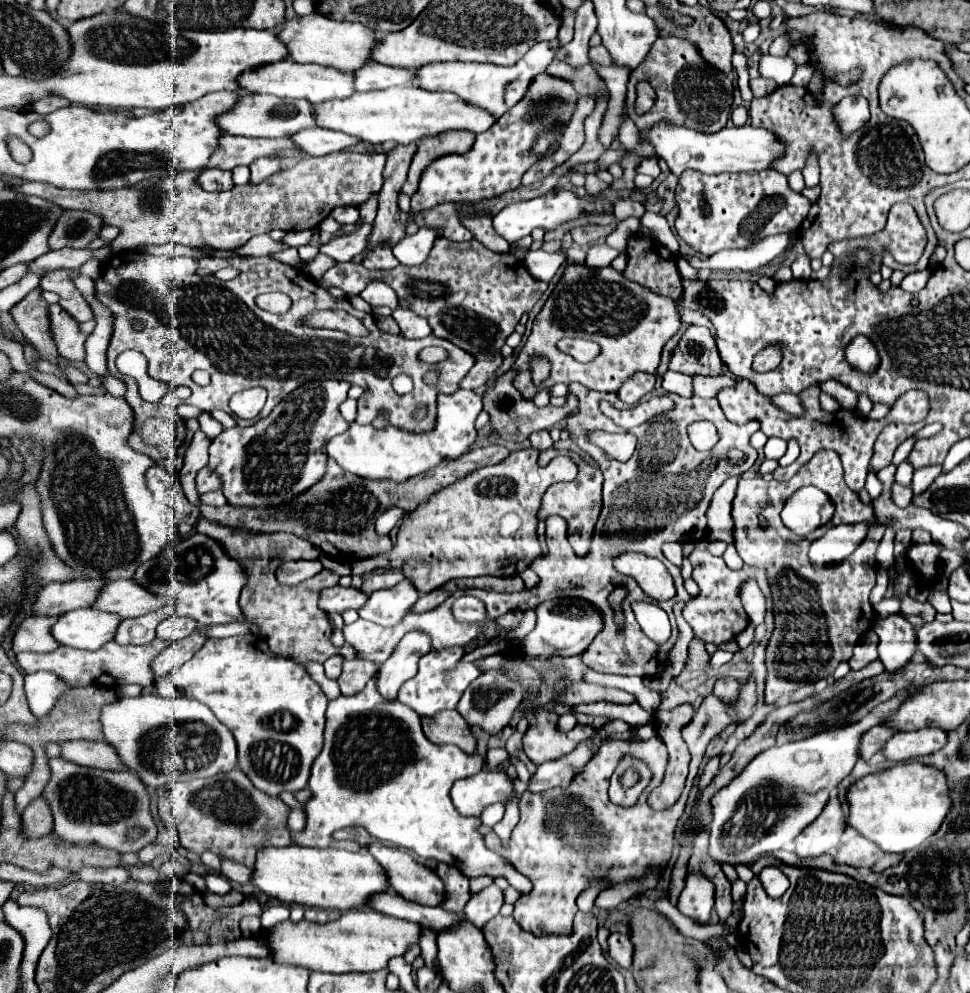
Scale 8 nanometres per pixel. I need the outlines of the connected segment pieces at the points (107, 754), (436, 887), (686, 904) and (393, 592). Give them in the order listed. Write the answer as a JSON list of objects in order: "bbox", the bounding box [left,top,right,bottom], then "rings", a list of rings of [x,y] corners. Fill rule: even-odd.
[{"bbox":[63,741,127,771],"rings":[[[65,741],[63,747],[63,759],[75,761],[83,767],[103,769],[103,771],[125,771],[127,765],[119,761],[119,755],[115,747],[103,743],[103,741]]]},{"bbox":[367,841,445,907],"rings":[[[379,841],[367,845],[367,851],[387,869],[387,875],[391,877],[391,889],[395,889],[399,895],[431,907],[445,901],[445,883],[441,877],[433,869],[417,863],[409,853]]]},{"bbox":[677,873,715,925],"rings":[[[689,873],[687,885],[677,899],[677,909],[685,917],[703,925],[709,921],[709,915],[711,915],[713,895],[715,895],[715,889],[711,881],[707,881],[705,877],[699,877],[699,873]]]},{"bbox":[359,579,419,627],"rings":[[[405,579],[399,585],[383,591],[375,591],[369,595],[367,603],[359,609],[361,619],[371,619],[381,627],[393,627],[401,623],[401,619],[415,605],[419,593]]]}]

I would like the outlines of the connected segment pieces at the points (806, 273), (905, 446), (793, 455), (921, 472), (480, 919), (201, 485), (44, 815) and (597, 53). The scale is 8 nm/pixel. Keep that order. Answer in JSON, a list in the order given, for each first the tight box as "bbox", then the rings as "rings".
[{"bbox":[791,255,811,280],"rings":[[[807,255],[797,257],[797,261],[791,265],[793,277],[797,280],[808,280],[811,276],[810,258]]]},{"bbox":[893,437,915,465],"rings":[[[909,437],[907,441],[903,441],[903,443],[897,447],[895,457],[893,457],[893,465],[899,465],[903,459],[907,459],[907,455],[909,455],[909,453],[911,453],[911,449],[913,449],[913,443],[915,443],[915,439],[913,439],[913,437]]]},{"bbox":[779,441,799,465],"rings":[[[789,441],[787,453],[779,459],[779,465],[791,465],[797,457],[799,457],[799,445],[797,445],[797,441]]]},{"bbox":[911,465,941,495],"rings":[[[933,465],[933,467],[927,467],[927,469],[917,469],[913,473],[913,481],[911,481],[911,489],[913,489],[913,495],[919,495],[923,493],[933,481],[935,477],[941,473],[941,465]]]},{"bbox":[464,885,503,928],"rings":[[[491,885],[469,899],[469,903],[464,907],[464,913],[476,927],[483,928],[491,917],[499,913],[503,903],[503,891],[497,885]]]},{"bbox":[197,467,221,493],"rings":[[[203,467],[197,475],[197,489],[199,489],[199,493],[221,489],[219,477],[215,477],[215,473],[209,473],[209,467]]]},{"bbox":[23,795,53,837],"rings":[[[39,795],[23,811],[23,833],[27,837],[43,837],[53,829],[53,813]]]},{"bbox":[589,45,611,65],"rings":[[[603,45],[591,47],[589,57],[591,57],[595,63],[599,63],[599,65],[611,65],[611,57],[607,57],[607,49],[603,49]]]}]

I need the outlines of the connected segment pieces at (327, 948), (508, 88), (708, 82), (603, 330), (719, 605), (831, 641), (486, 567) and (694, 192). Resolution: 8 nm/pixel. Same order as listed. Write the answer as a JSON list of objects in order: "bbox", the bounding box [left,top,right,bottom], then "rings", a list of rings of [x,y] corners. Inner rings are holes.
[{"bbox":[269,909,421,973],"rings":[[[359,909],[359,913],[343,913],[337,921],[325,925],[309,923],[305,919],[299,923],[285,921],[273,927],[269,937],[271,945],[275,945],[275,961],[287,961],[325,973],[373,973],[387,969],[389,959],[403,957],[409,945],[419,943],[421,925],[373,909]]]},{"bbox":[417,41,559,117],"rings":[[[541,41],[539,45],[533,45],[531,53],[517,61],[511,67],[499,67],[493,63],[439,63],[439,65],[425,65],[423,69],[417,69],[419,83],[427,91],[451,91],[463,101],[473,101],[475,105],[483,105],[483,109],[491,109],[495,117],[501,117],[505,111],[509,111],[513,105],[517,105],[533,79],[547,69],[547,65],[553,61],[557,53],[559,41]]]},{"bbox":[625,37,733,133],"rings":[[[665,37],[665,39],[657,39],[647,59],[643,61],[643,65],[631,71],[625,103],[627,103],[627,115],[637,127],[653,127],[661,121],[667,121],[679,127],[693,127],[695,131],[701,131],[701,133],[717,133],[729,121],[729,113],[733,105],[733,87],[731,87],[731,77],[725,73],[719,73],[717,69],[711,69],[699,57],[699,51],[695,49],[695,45],[691,45],[689,41],[681,41],[679,37]],[[641,79],[649,81],[657,93],[655,107],[645,115],[637,115],[633,107],[635,85]]]},{"bbox":[515,265,681,397],"rings":[[[569,265],[553,295],[537,315],[533,331],[515,361],[515,369],[519,369],[515,387],[523,397],[533,397],[541,389],[531,379],[529,361],[533,355],[545,355],[551,363],[551,373],[541,383],[543,387],[553,387],[555,383],[581,383],[593,391],[615,393],[635,373],[655,373],[665,343],[679,327],[681,321],[669,297],[655,295],[649,289],[635,285],[611,267],[589,269],[585,265]],[[561,337],[593,339],[601,345],[601,355],[591,363],[579,363],[555,347]]]},{"bbox":[685,541,747,643],"rings":[[[697,541],[695,551],[689,555],[689,561],[693,565],[693,581],[699,585],[701,593],[691,599],[685,609],[685,621],[693,627],[693,633],[703,643],[725,643],[733,637],[737,637],[747,627],[747,613],[741,607],[739,599],[739,587],[747,581],[747,575],[743,571],[731,571],[723,557],[715,557],[707,551],[707,541]]]},{"bbox":[733,451,883,703],"rings":[[[819,451],[797,475],[785,483],[765,481],[763,477],[741,479],[737,495],[733,501],[735,519],[735,547],[747,565],[757,565],[765,569],[771,595],[773,595],[773,631],[767,641],[765,653],[765,703],[775,703],[783,693],[795,691],[805,683],[819,677],[829,677],[841,661],[849,661],[853,647],[861,639],[861,621],[865,619],[863,609],[871,609],[869,593],[875,587],[875,551],[883,537],[883,525],[875,523],[873,507],[861,503],[859,495],[851,491],[843,481],[841,461],[835,453]],[[805,485],[813,485],[829,493],[835,501],[833,525],[841,523],[869,523],[867,537],[857,547],[857,551],[845,561],[829,567],[813,567],[807,551],[811,541],[803,537],[791,537],[791,531],[783,525],[781,513],[785,501]],[[759,515],[769,521],[767,529],[759,529]]]},{"bbox":[350,447,577,593],"rings":[[[533,447],[513,451],[499,465],[483,467],[479,473],[459,481],[459,485],[435,493],[427,505],[419,505],[403,521],[393,551],[354,559],[350,563],[352,575],[366,574],[379,567],[399,569],[413,581],[419,593],[429,593],[457,577],[503,577],[525,571],[533,559],[541,557],[537,511],[545,491],[549,485],[571,481],[577,475],[577,465],[565,455],[555,457],[545,467],[537,463],[537,457],[539,451]]]},{"bbox":[675,171,811,255],"rings":[[[687,171],[681,173],[675,199],[679,207],[679,217],[675,221],[677,235],[695,251],[701,255],[715,255],[723,249],[745,249],[769,235],[789,233],[799,229],[803,219],[809,213],[811,201],[803,197],[801,193],[795,193],[787,185],[787,177],[777,171],[763,171],[763,173],[717,173],[717,175],[705,175],[699,171]]]}]

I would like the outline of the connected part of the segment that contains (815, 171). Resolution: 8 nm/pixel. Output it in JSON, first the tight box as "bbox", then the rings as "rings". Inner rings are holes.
{"bbox":[801,153,819,187],"rings":[[[811,153],[811,155],[807,157],[807,163],[805,163],[805,167],[801,169],[801,173],[803,173],[803,177],[805,177],[807,187],[815,187],[815,185],[819,183],[819,163],[817,163],[817,155],[815,155],[815,153]]]}

